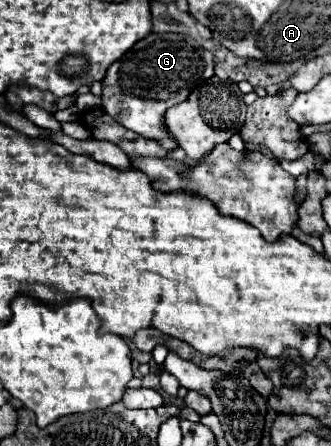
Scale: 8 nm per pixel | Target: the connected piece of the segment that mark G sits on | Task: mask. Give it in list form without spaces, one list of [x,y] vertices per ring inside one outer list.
[[[150,33],[140,39],[122,59],[110,65],[102,87],[102,103],[104,111],[112,115],[126,129],[158,141],[164,149],[172,151],[178,147],[176,139],[166,131],[164,113],[186,101],[186,95],[194,91],[194,87],[214,75],[214,59],[212,53],[202,49],[198,41],[184,33]]]

